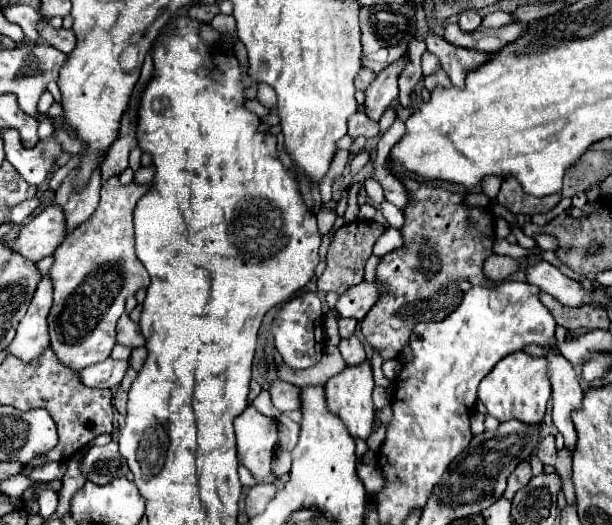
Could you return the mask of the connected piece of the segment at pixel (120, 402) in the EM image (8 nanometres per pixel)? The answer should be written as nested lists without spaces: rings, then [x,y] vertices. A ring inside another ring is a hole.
[[[128,375],[122,379],[122,385],[118,387],[118,391],[116,391],[116,395],[114,395],[114,407],[118,409],[118,413],[120,413],[120,417],[126,417],[126,399],[128,399],[128,391],[130,391],[130,379],[128,379]]]

